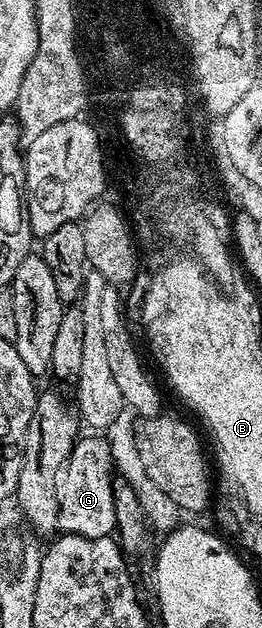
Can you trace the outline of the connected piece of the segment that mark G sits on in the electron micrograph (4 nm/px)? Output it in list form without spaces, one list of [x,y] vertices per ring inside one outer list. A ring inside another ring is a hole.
[[[97,433],[78,438],[60,489],[61,508],[59,509],[59,528],[66,535],[78,535],[87,539],[104,539],[114,534],[115,497],[113,496],[113,451],[109,443]]]

